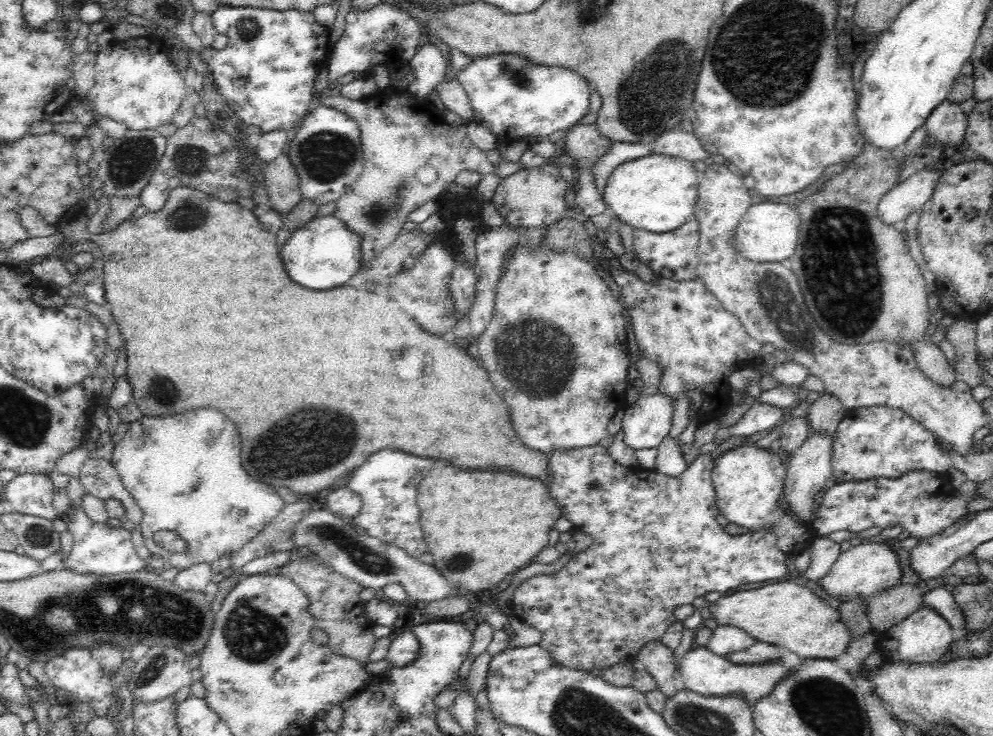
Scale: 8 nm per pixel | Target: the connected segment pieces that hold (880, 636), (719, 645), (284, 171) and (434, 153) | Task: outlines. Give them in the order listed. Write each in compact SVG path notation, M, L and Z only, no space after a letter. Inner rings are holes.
M922 606L904 620L892 626L892 628L877 633L874 650L882 653L882 657L884 657L883 664L932 664L938 663L938 660L946 654L953 641L953 629L944 620L944 617L940 617L932 608Z
M720 626L713 630L706 645L707 649L715 655L726 658L731 652L742 652L755 643L754 637L750 637L744 629L734 626Z
M280 155L263 168L264 187L270 207L277 213L289 213L302 199L299 178L288 156Z
M388 86L366 101L349 100L337 93L330 93L327 97L326 92L324 97L323 94L319 97L322 105L349 114L359 124L363 169L346 192L335 200L333 215L360 235L362 264L376 258L397 238L412 210L445 194L463 170L485 175L495 169L499 177L504 178L524 169L522 162L508 160L501 160L495 168L488 160L487 152L471 141L467 135L468 125L460 116L449 108L437 109L426 98L414 98L399 87ZM424 164L430 164L437 170L436 180L427 186L416 179L416 170Z

